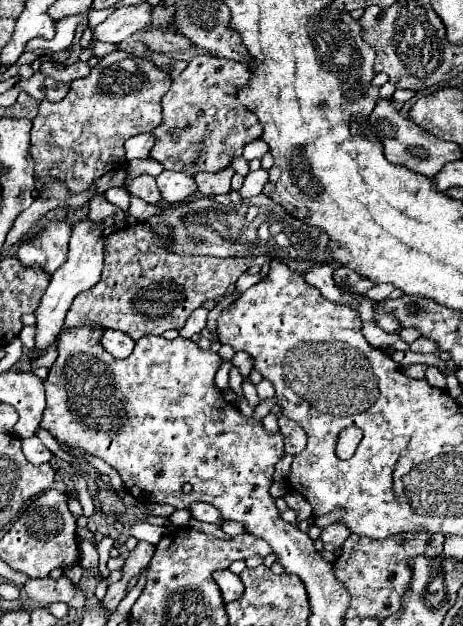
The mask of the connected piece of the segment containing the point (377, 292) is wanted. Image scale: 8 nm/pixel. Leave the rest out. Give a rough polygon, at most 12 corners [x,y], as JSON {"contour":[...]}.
{"contour":[[389,283],[375,285],[365,295],[373,301],[387,299],[393,287]]}

